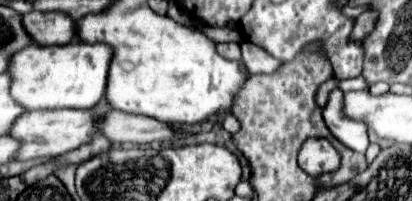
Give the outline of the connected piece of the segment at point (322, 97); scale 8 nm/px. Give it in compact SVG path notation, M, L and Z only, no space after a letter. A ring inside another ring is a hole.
M330 78L319 87L316 93L316 102L321 109L325 107L329 93L336 88L336 82L338 82L336 78Z

